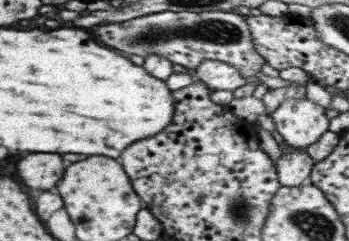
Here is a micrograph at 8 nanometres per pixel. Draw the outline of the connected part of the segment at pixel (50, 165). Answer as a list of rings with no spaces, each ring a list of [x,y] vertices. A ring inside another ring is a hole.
[[[35,152],[17,162],[17,176],[31,190],[49,190],[61,178],[63,166],[59,154]]]

